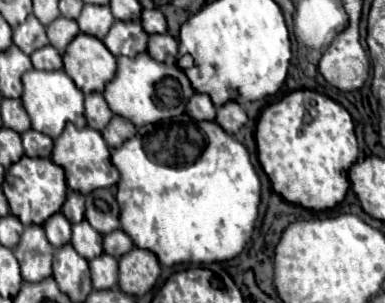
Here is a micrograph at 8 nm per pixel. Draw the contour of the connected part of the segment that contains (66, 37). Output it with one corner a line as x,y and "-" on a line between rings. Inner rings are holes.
57,17
53,23
47,25
47,37
49,43
59,51
65,53
65,47
69,45
69,41
79,33
77,21
73,19
65,19
65,17

